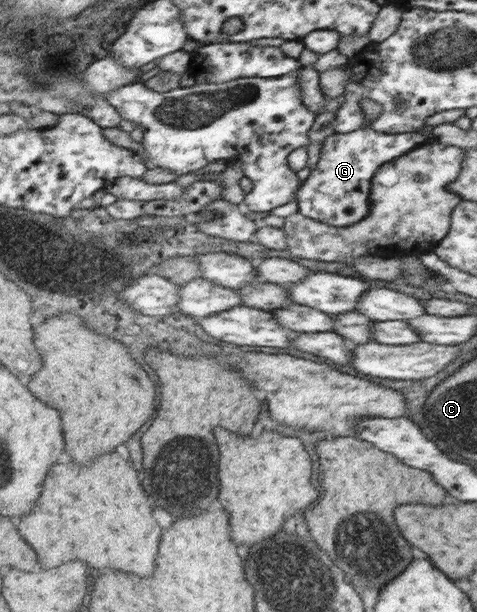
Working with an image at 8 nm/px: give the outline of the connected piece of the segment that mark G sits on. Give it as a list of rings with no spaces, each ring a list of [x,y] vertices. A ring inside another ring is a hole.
[[[362,99],[360,107],[366,113],[366,125],[352,133],[335,132],[329,135],[323,142],[319,162],[298,190],[299,212],[306,217],[336,227],[360,223],[371,210],[371,192],[377,171],[384,164],[402,158],[411,149],[433,139],[422,135],[422,132],[394,135],[376,132],[369,126],[374,124],[381,114],[381,105],[372,99]]]

